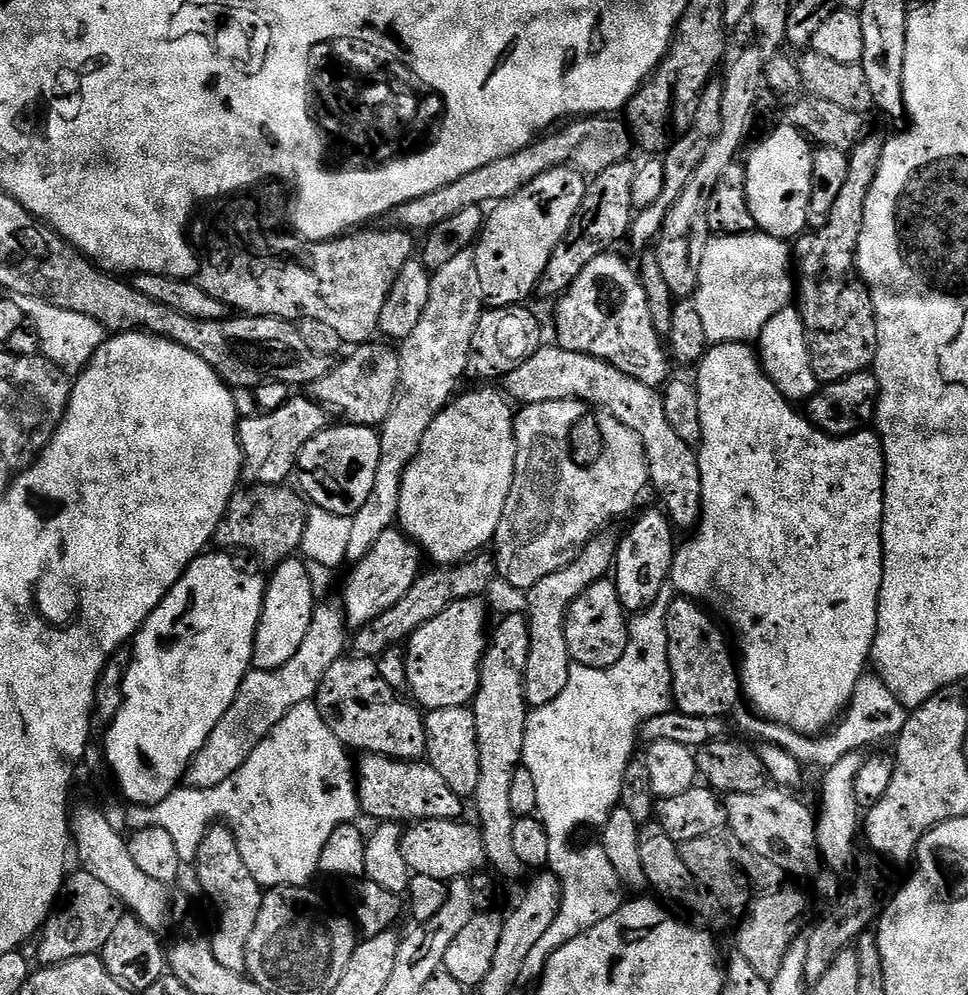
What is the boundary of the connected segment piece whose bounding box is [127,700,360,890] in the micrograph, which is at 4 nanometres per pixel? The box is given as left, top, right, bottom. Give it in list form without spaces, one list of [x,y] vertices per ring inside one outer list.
[[[307,700],[298,706],[294,706],[294,710],[290,710],[290,714],[286,714],[286,718],[282,718],[282,722],[278,722],[278,726],[274,726],[274,730],[270,730],[270,734],[266,734],[266,738],[262,738],[262,742],[258,742],[258,746],[254,746],[254,754],[250,754],[250,758],[246,758],[246,762],[242,762],[242,766],[238,766],[238,770],[234,774],[230,774],[230,778],[226,778],[226,782],[221,782],[219,786],[214,786],[210,790],[181,786],[175,788],[166,798],[162,798],[162,802],[147,806],[129,807],[127,809],[129,811],[129,829],[144,830],[146,827],[161,827],[175,841],[175,849],[177,849],[180,859],[188,862],[193,859],[194,850],[202,842],[205,832],[217,821],[223,822],[228,825],[228,829],[234,834],[234,838],[238,842],[238,850],[242,850],[242,859],[246,861],[250,874],[254,874],[254,878],[260,883],[261,889],[303,888],[313,883],[311,881],[312,875],[317,875],[322,846],[326,846],[326,838],[330,838],[330,834],[334,834],[334,830],[338,830],[338,826],[353,823],[360,812],[360,795],[356,792],[354,764],[353,761],[348,761],[348,756],[350,757],[349,749],[345,748],[343,742],[333,734],[330,726],[326,726],[318,706],[313,701]]]

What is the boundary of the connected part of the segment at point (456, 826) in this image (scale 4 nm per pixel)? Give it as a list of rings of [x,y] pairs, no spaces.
[[[421,820],[413,823],[405,831],[400,847],[408,871],[426,878],[455,882],[483,869],[480,867],[485,867],[486,861],[480,829],[475,823],[464,823],[460,820]]]

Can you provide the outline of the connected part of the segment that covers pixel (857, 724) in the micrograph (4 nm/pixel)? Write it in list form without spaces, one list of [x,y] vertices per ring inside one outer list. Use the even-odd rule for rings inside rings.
[[[865,674],[858,678],[858,686],[854,686],[854,694],[852,695],[852,703],[844,709],[839,721],[832,725],[831,728],[820,733],[819,736],[807,736],[798,730],[794,730],[785,724],[779,724],[773,720],[766,720],[763,716],[757,716],[751,711],[737,711],[735,713],[736,720],[740,723],[740,728],[744,732],[749,732],[752,736],[757,736],[757,741],[765,744],[777,744],[782,750],[797,759],[797,762],[803,766],[813,764],[819,770],[826,770],[830,766],[834,766],[834,762],[838,762],[841,758],[846,758],[846,754],[854,752],[861,753],[864,748],[870,748],[874,744],[880,744],[883,740],[888,742],[895,741],[900,735],[902,726],[906,726],[908,721],[909,709],[902,706],[902,702],[898,702],[898,698],[894,698],[894,694],[890,694],[890,686],[886,686],[886,682],[882,682],[882,678],[878,674]]]

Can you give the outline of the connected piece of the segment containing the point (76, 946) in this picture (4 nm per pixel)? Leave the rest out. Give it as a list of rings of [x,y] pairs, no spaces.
[[[83,870],[69,875],[60,889],[60,897],[52,907],[52,913],[38,933],[40,949],[36,956],[41,965],[61,964],[74,958],[94,956],[103,953],[106,942],[118,926],[122,915],[122,905],[112,893],[110,886],[105,886],[94,874]]]

